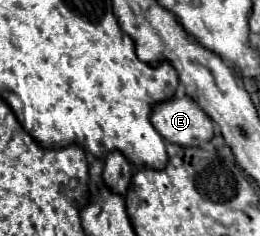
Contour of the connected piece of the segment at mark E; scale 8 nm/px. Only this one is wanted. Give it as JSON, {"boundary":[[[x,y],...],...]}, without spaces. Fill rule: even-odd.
{"boundary":[[[175,97],[155,105],[151,123],[165,141],[181,147],[199,145],[213,139],[211,119],[189,97]]]}

